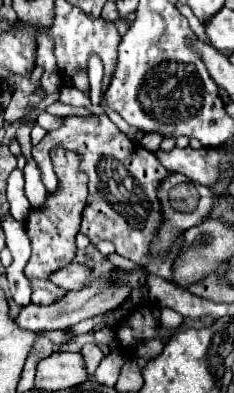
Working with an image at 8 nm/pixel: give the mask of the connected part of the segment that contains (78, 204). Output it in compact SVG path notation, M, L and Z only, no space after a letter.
M55 148L51 150L51 160L55 166L55 174L59 178L57 192L47 196L43 206L31 208L29 216L25 218L25 230L33 246L29 264L25 266L25 276L29 276L29 280L35 280L35 278L47 280L55 270L67 266L75 258L75 252L77 252L75 234L79 232L81 212L87 200L87 176L79 170L79 156L69 150Z

